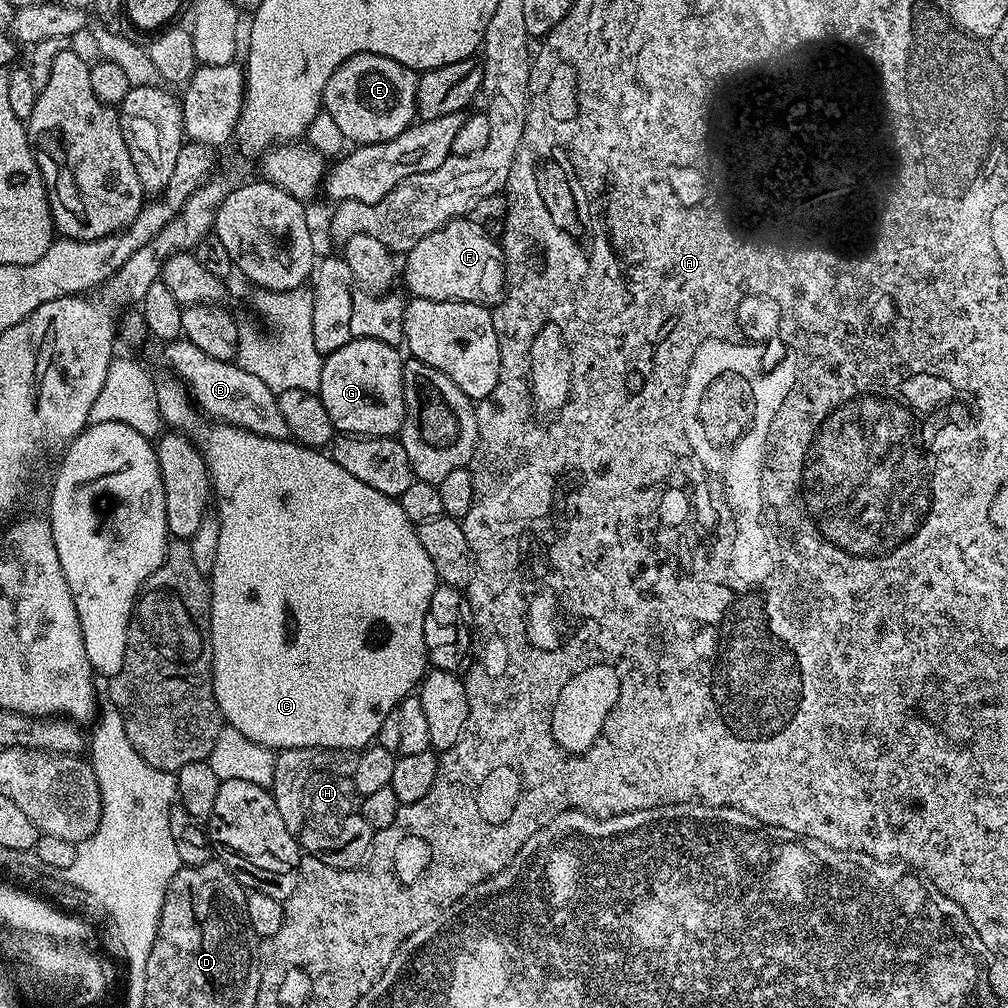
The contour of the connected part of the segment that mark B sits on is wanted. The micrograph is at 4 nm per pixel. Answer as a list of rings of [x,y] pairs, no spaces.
[[[183,338],[165,343],[163,348],[165,362],[177,372],[173,373],[188,389],[197,409],[205,417],[222,424],[232,424],[235,428],[245,428],[266,438],[289,439],[286,418],[282,418],[282,410],[278,410],[277,393],[272,392],[270,386],[255,374],[242,370],[231,360],[210,358],[210,354],[198,350],[198,346]]]

